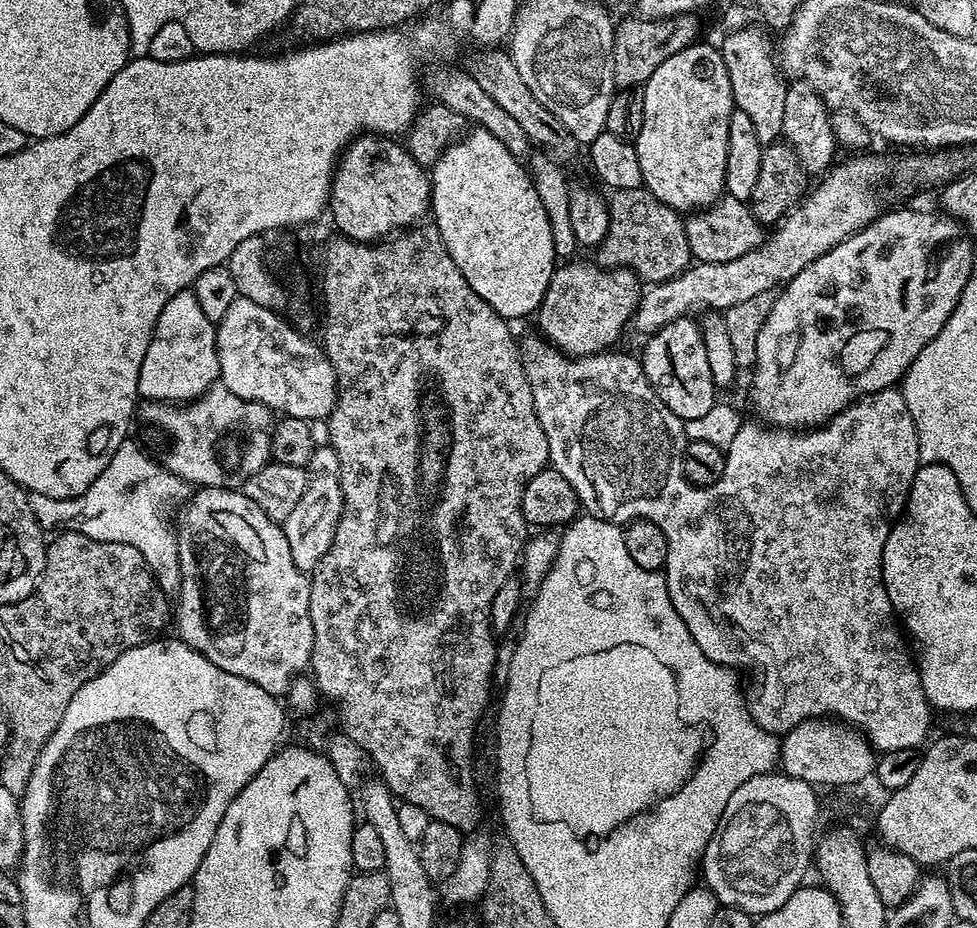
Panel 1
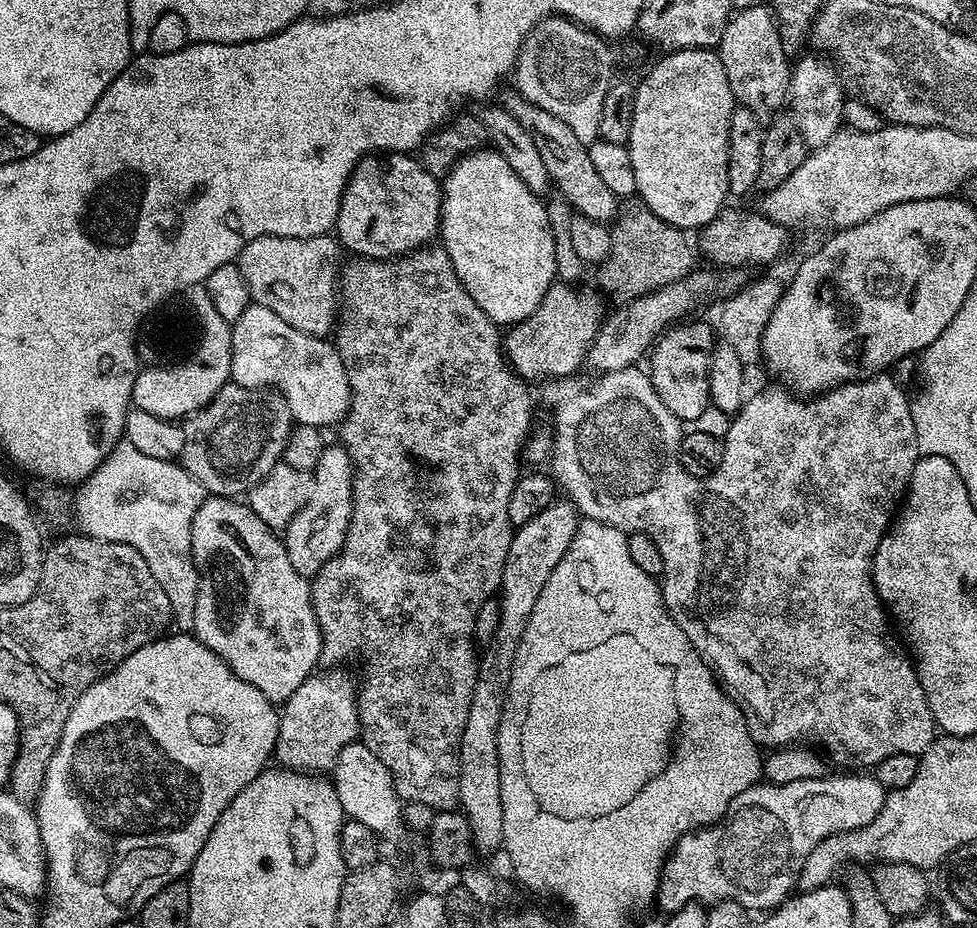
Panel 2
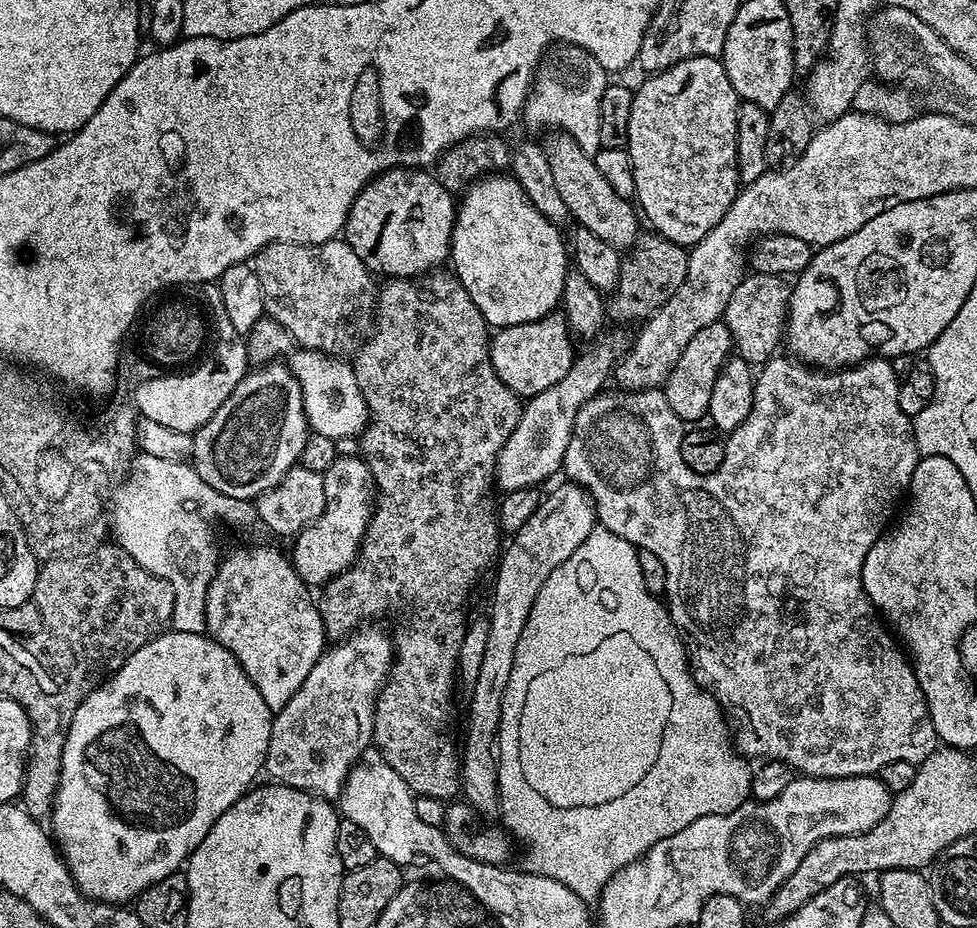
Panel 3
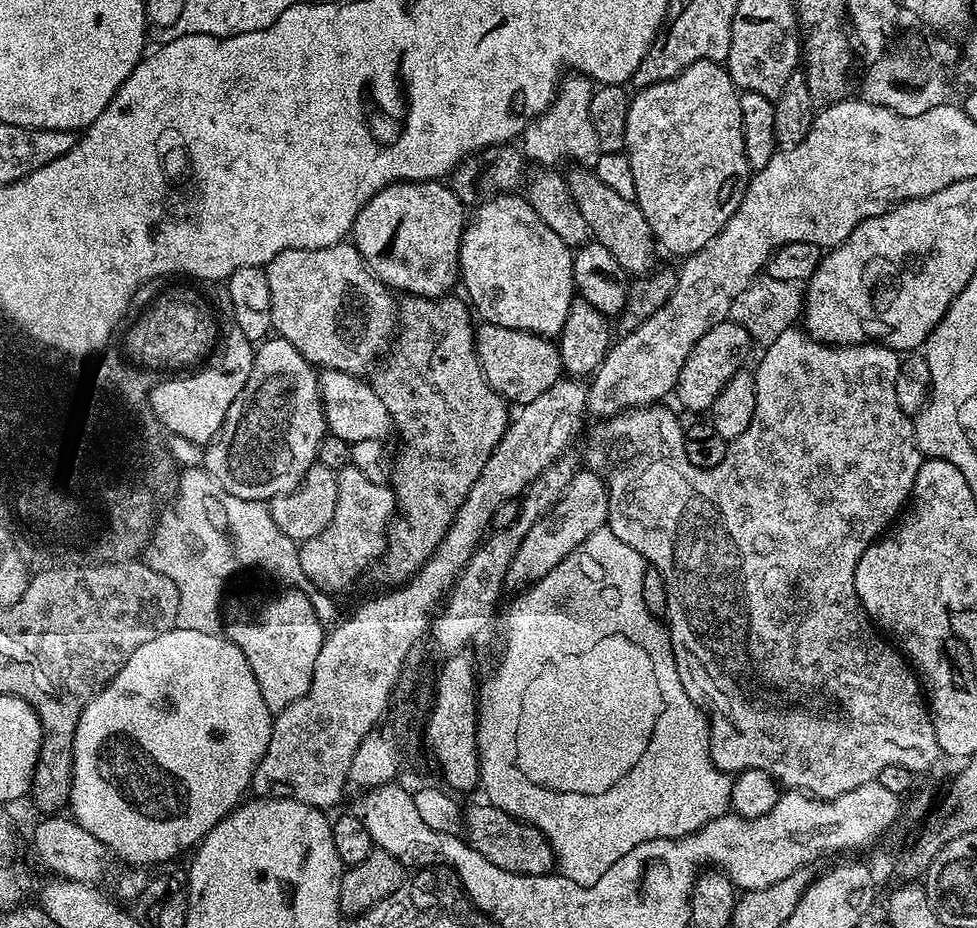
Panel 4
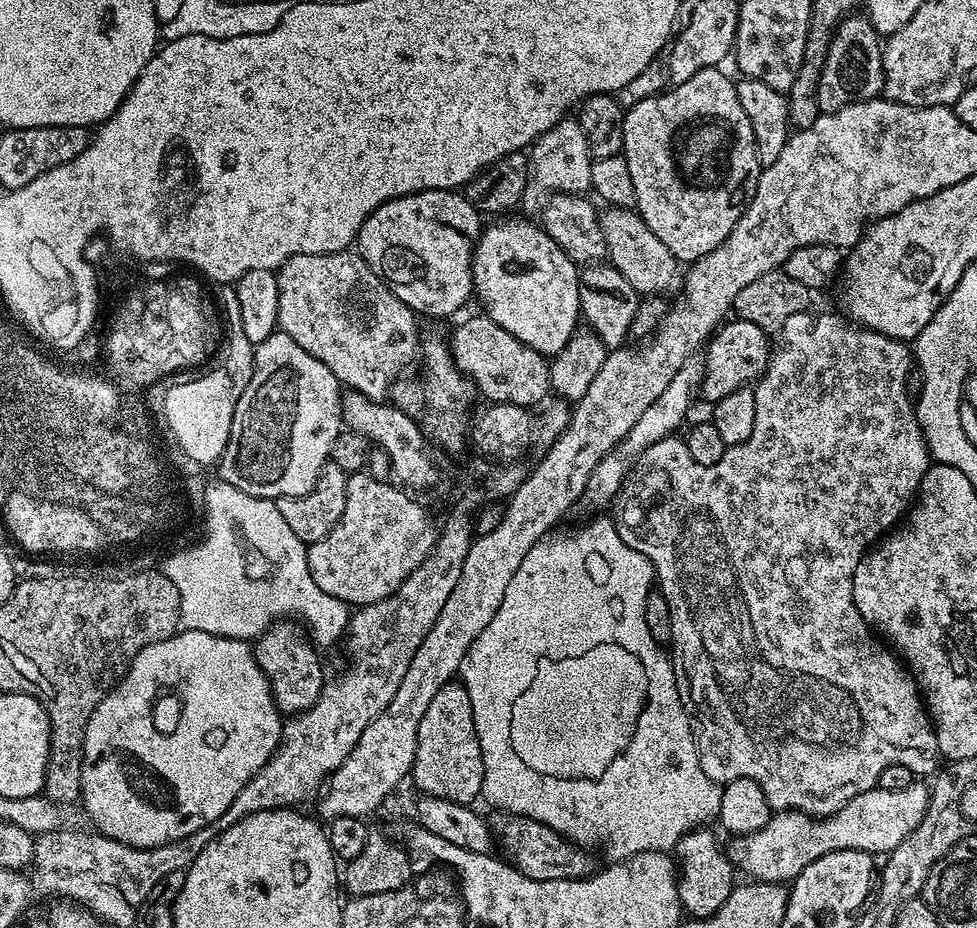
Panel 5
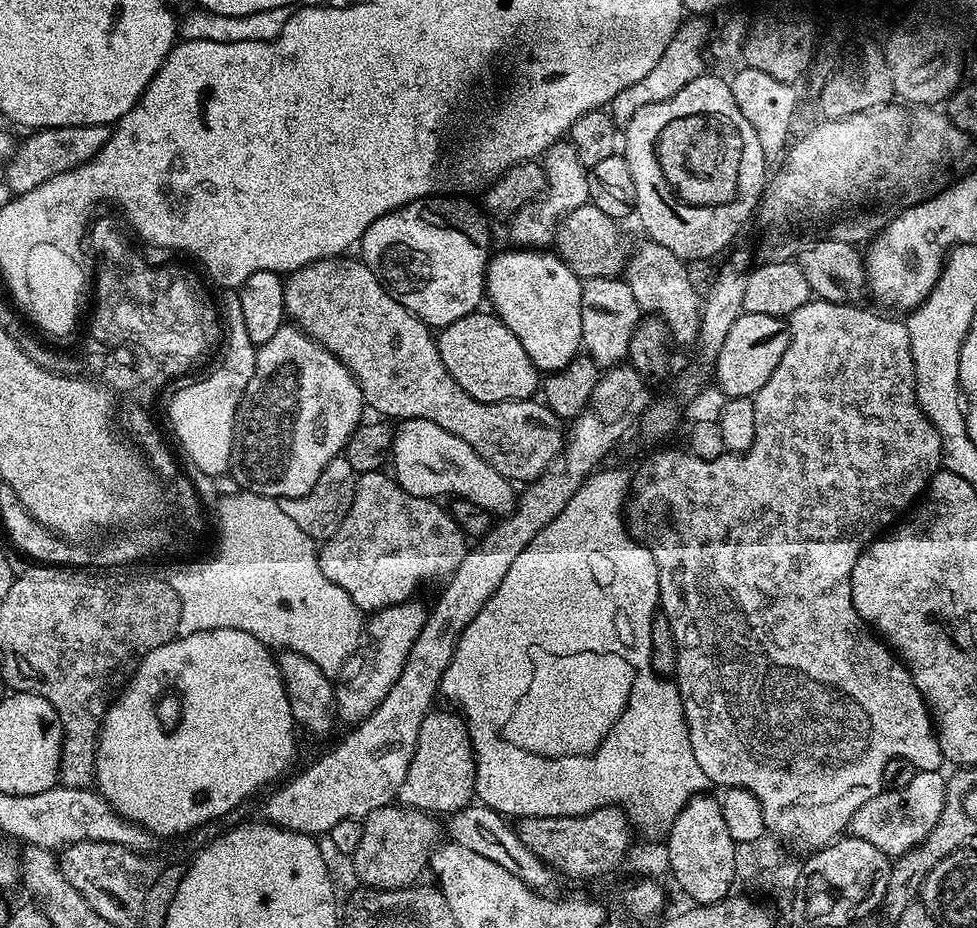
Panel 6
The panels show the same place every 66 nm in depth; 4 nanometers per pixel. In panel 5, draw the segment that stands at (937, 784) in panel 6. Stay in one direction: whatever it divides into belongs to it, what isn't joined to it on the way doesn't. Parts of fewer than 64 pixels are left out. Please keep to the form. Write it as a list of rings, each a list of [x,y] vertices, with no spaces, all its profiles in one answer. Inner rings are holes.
[[[913,782],[904,790],[886,790],[880,787],[866,790],[866,794],[858,794],[858,798],[850,798],[850,802],[832,816],[817,818],[808,816],[805,812],[776,812],[770,818],[770,822],[762,826],[762,830],[735,837],[731,841],[733,844],[727,845],[726,848],[728,859],[741,873],[744,871],[748,875],[745,877],[753,881],[767,880],[770,884],[778,884],[795,880],[798,874],[802,874],[802,870],[806,870],[806,866],[810,866],[810,862],[822,858],[822,854],[830,854],[838,850],[862,850],[873,854],[879,852],[887,854],[922,822],[928,808],[929,793],[930,788],[927,783]]]

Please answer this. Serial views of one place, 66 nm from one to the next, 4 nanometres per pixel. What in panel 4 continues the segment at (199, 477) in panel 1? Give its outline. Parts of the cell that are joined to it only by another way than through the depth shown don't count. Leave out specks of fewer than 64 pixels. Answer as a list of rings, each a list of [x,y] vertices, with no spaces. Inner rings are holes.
[[[269,338],[255,349],[252,357],[252,373],[246,378],[246,386],[230,402],[226,418],[214,439],[203,449],[202,466],[230,494],[247,500],[271,501],[273,496],[281,496],[294,491],[302,482],[306,470],[317,463],[320,443],[328,432],[324,421],[324,402],[320,399],[320,381],[317,369],[290,342],[279,338]]]

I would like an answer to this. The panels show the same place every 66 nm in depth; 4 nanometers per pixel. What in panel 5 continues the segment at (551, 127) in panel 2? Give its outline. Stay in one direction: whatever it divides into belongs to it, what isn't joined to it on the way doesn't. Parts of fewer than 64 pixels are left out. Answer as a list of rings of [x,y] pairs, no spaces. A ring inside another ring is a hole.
[[[608,206],[599,213],[599,217],[602,238],[606,242],[608,251],[607,259],[612,267],[618,270],[618,274],[622,274],[622,278],[626,278],[630,286],[634,286],[637,294],[647,298],[667,297],[668,292],[679,293],[684,286],[681,261],[676,260],[674,254],[670,254],[670,250],[666,250],[666,245],[656,237],[654,230],[650,230],[650,226],[646,226],[639,212],[631,208]]]

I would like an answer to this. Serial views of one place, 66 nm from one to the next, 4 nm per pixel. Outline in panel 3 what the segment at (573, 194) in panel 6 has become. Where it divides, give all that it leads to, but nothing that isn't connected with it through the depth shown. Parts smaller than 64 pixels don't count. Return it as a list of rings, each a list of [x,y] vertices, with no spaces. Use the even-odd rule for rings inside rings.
[[[560,44],[545,52],[536,68],[532,91],[524,105],[523,123],[532,128],[559,130],[570,134],[586,154],[595,157],[600,151],[599,120],[603,104],[603,92],[610,85],[610,74],[598,62],[594,54],[573,44]]]

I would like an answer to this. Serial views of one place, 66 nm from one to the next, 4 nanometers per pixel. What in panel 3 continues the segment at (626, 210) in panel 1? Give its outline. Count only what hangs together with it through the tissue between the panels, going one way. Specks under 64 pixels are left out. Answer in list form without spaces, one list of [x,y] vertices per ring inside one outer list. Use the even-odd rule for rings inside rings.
[[[659,234],[644,235],[637,235],[636,243],[623,253],[618,282],[606,300],[607,319],[616,326],[628,326],[631,320],[643,322],[653,316],[686,278],[689,249]]]

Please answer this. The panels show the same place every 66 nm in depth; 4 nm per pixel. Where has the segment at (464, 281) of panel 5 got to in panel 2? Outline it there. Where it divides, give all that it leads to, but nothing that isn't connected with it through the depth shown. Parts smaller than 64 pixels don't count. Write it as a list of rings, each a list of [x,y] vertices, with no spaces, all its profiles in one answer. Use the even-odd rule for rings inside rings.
[[[369,154],[346,182],[336,215],[335,239],[356,258],[394,260],[406,256],[439,233],[443,197],[441,181],[429,174],[415,155]]]

